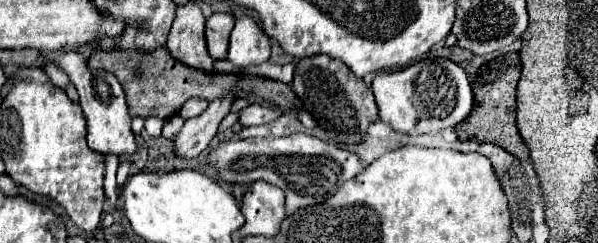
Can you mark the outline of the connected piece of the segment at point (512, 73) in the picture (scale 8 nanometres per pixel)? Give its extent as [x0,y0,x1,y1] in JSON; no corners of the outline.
[455,52,529,162]

